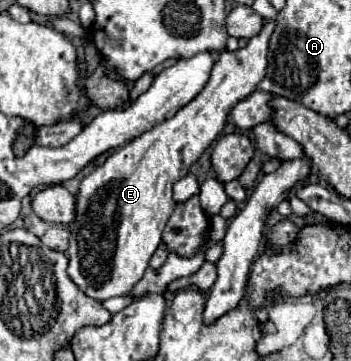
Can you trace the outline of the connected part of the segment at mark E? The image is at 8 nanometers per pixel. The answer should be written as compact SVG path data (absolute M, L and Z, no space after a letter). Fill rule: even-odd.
M264 19L262 33L258 37L252 37L246 47L238 49L236 53L226 51L218 57L210 81L188 105L184 105L172 119L166 119L164 123L142 133L140 137L126 143L124 147L116 149L102 167L92 171L80 183L76 219L68 227L70 229L68 277L78 285L78 289L86 297L92 297L98 303L102 303L110 297L130 295L134 285L144 277L148 263L162 241L162 231L166 227L166 221L176 207L176 203L172 201L172 185L178 179L182 179L188 173L190 165L204 153L204 149L214 139L220 137L232 107L256 91L256 85L266 73L266 53L268 53L268 39L272 29L274 29L274 21Z

